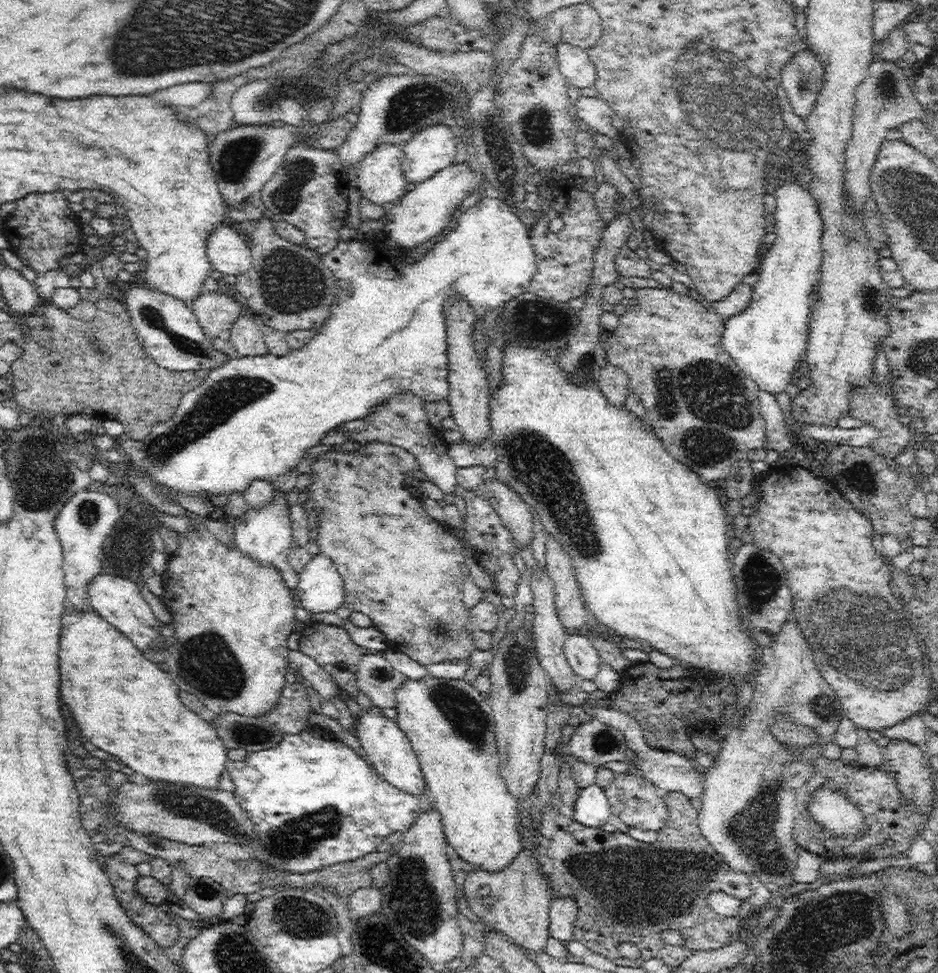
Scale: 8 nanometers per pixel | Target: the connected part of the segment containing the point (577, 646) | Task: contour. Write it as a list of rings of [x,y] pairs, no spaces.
[[[570,632],[565,640],[563,651],[579,681],[593,680],[603,660],[593,645],[592,639],[586,635],[572,635]]]

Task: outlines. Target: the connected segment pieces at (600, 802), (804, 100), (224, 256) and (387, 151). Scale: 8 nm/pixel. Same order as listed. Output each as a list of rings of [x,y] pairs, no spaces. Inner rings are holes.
[[[594,784],[580,789],[569,814],[577,823],[589,827],[602,827],[608,822],[608,816],[611,814],[611,806],[604,788]]]
[[[812,50],[797,52],[781,72],[780,84],[786,91],[794,114],[802,119],[812,113],[822,84],[824,84],[824,65]]]
[[[223,222],[207,238],[207,254],[213,270],[223,274],[243,275],[252,268],[252,252],[246,246],[244,235]]]
[[[378,145],[359,162],[361,196],[374,204],[389,206],[405,194],[407,180],[402,170],[403,145]]]

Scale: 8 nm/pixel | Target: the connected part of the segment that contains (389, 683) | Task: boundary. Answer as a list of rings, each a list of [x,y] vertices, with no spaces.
[[[365,654],[358,663],[355,674],[358,688],[378,708],[395,708],[395,688],[400,686],[406,675],[394,669],[386,658],[378,654]]]

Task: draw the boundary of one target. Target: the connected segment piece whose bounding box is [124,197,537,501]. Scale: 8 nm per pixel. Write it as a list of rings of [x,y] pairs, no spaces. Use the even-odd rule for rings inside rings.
[[[485,197],[478,201],[474,206],[464,210],[458,218],[458,226],[447,234],[447,237],[435,245],[434,250],[426,252],[424,256],[413,260],[407,250],[398,246],[387,246],[386,241],[380,237],[381,233],[376,233],[373,238],[368,239],[366,245],[361,245],[355,240],[349,242],[339,242],[338,247],[331,252],[322,255],[323,263],[332,271],[336,284],[336,303],[331,308],[330,316],[321,326],[320,332],[316,334],[307,345],[300,349],[290,350],[286,356],[276,356],[268,352],[262,356],[246,356],[238,359],[230,359],[218,368],[209,371],[207,377],[192,390],[182,395],[175,415],[166,422],[155,424],[151,433],[145,436],[143,440],[132,439],[132,446],[128,454],[124,454],[125,459],[136,469],[140,467],[146,477],[152,481],[158,481],[164,489],[172,493],[180,493],[189,497],[199,497],[210,500],[211,496],[231,495],[233,493],[243,494],[256,480],[273,482],[278,476],[284,475],[297,467],[304,459],[306,452],[317,445],[320,445],[322,438],[330,430],[339,429],[343,424],[358,420],[368,416],[372,408],[378,406],[396,396],[396,394],[415,394],[425,402],[446,402],[448,401],[448,355],[446,354],[446,321],[444,321],[444,302],[452,296],[459,294],[461,298],[467,300],[471,309],[475,312],[475,329],[473,332],[474,346],[477,350],[479,359],[484,362],[486,348],[491,344],[488,336],[484,334],[482,327],[482,316],[490,310],[496,310],[503,306],[505,302],[512,300],[515,296],[530,290],[529,286],[532,276],[537,269],[535,261],[535,251],[531,242],[533,235],[529,228],[519,219],[515,211],[500,198]]]

